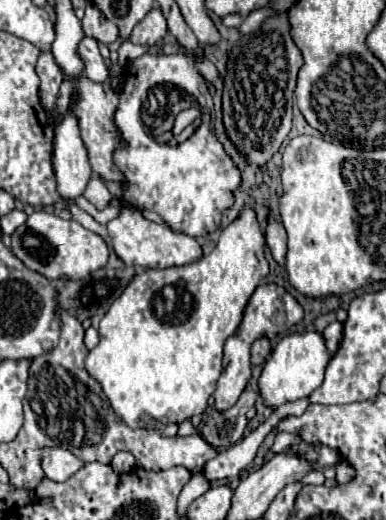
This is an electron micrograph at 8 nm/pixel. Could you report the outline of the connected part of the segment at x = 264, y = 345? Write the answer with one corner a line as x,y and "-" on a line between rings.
257,338
257,342
253,342
251,346
251,364
263,364
269,354
271,354
269,338

